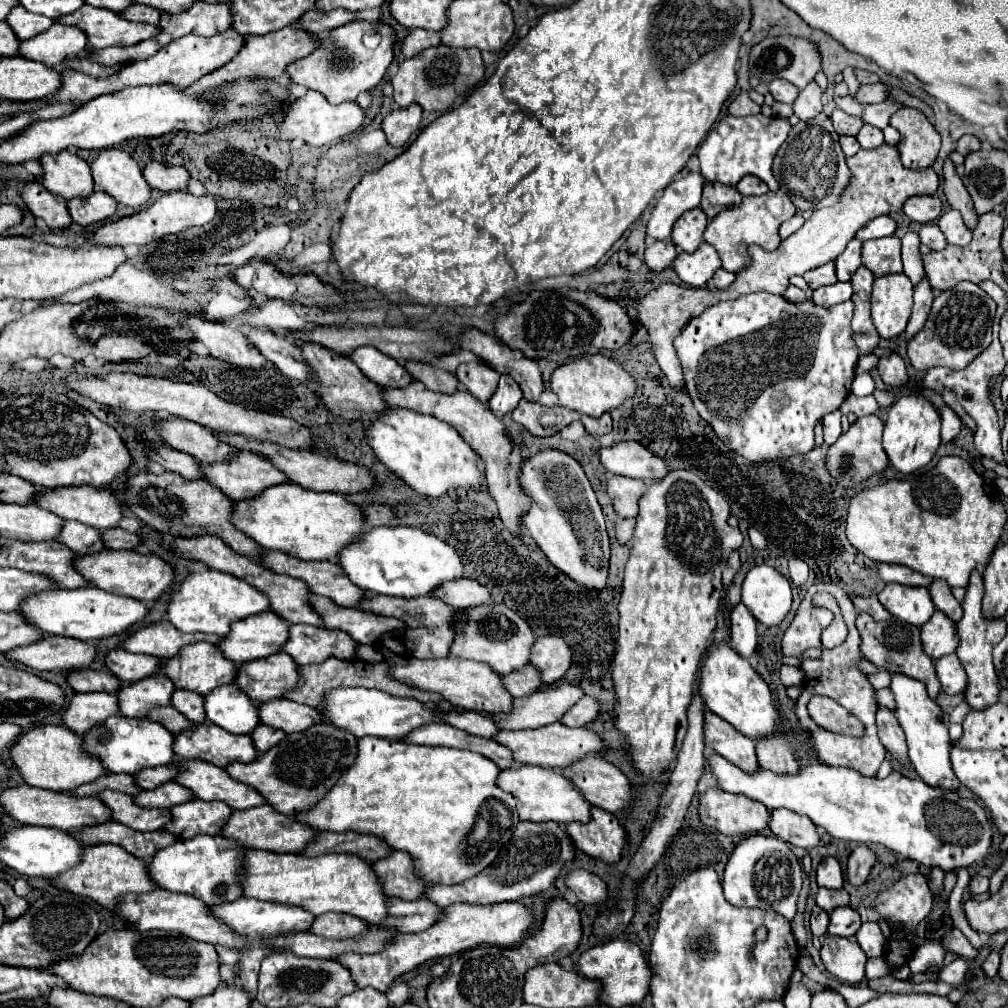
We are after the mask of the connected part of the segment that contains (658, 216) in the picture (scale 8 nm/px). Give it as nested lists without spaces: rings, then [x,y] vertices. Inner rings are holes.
[[[689,173],[687,177],[671,181],[651,211],[651,219],[647,221],[647,237],[655,241],[667,241],[673,223],[685,211],[699,207],[701,189],[703,181],[699,173]]]

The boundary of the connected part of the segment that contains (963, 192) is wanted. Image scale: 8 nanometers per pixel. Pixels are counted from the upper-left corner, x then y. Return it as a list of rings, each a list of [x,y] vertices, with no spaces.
[[[945,159],[945,165],[943,165],[943,191],[949,205],[963,215],[967,229],[973,231],[977,227],[977,213],[973,209],[973,201],[967,189],[961,183],[961,177],[955,173],[955,165],[951,163],[951,159]]]

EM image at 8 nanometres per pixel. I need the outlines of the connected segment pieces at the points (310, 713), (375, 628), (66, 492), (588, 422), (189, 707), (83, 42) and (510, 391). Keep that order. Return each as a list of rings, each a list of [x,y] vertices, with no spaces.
[[[271,699],[257,705],[259,723],[269,725],[273,729],[281,729],[285,733],[297,733],[321,721],[319,713],[313,707],[297,705],[289,699]]]
[[[309,595],[309,605],[321,615],[323,629],[345,631],[357,643],[365,643],[365,645],[373,645],[377,637],[387,631],[405,627],[393,617],[381,617],[363,609],[339,607],[333,605],[333,601],[325,601],[325,597],[317,597],[317,595]]]
[[[81,485],[81,487],[55,487],[55,489],[39,489],[33,497],[33,503],[39,505],[41,509],[47,509],[55,515],[59,515],[61,519],[69,521],[79,521],[83,525],[95,527],[99,531],[117,527],[119,519],[121,519],[121,507],[115,501],[115,495],[111,493],[111,489],[107,487],[89,487],[89,485]]]
[[[609,413],[601,415],[601,417],[589,417],[589,415],[581,415],[581,423],[587,429],[589,435],[605,435],[611,431],[611,417]]]
[[[177,689],[171,695],[171,705],[193,723],[203,723],[203,719],[205,719],[203,697],[197,695],[197,693],[187,693],[183,689]]]
[[[53,23],[41,35],[23,41],[19,45],[19,55],[33,61],[41,61],[49,69],[61,71],[63,59],[79,55],[85,47],[87,47],[87,37],[85,33],[81,33],[81,29],[73,25]]]
[[[501,375],[497,393],[495,393],[495,397],[489,401],[489,407],[491,407],[491,411],[493,411],[495,415],[503,417],[505,413],[513,411],[513,409],[519,405],[521,399],[523,399],[523,393],[521,393],[519,385],[515,383],[515,379],[509,377],[509,375]]]

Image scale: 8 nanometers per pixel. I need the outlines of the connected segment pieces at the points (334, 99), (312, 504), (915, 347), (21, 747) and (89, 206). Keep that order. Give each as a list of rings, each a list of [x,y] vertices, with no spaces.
[[[349,21],[325,35],[319,35],[319,41],[321,45],[313,53],[287,65],[287,73],[293,83],[319,91],[331,105],[355,101],[359,93],[371,91],[383,79],[389,63],[393,61],[395,33],[381,21]]]
[[[279,483],[253,499],[233,503],[231,523],[267,551],[283,551],[303,561],[333,561],[341,545],[365,531],[361,509],[339,493],[317,493],[293,483]]]
[[[959,283],[953,289],[939,293],[933,301],[931,315],[907,345],[909,361],[915,369],[927,371],[931,367],[949,367],[949,369],[965,369],[977,355],[981,355],[991,343],[991,327],[995,317],[995,301],[983,293],[983,289],[975,283]]]
[[[39,725],[27,733],[21,733],[21,737],[9,749],[9,755],[23,781],[39,789],[73,791],[75,787],[89,783],[105,773],[97,757],[87,757],[87,753],[81,753],[81,739],[69,733],[65,725]]]
[[[95,191],[93,195],[89,195],[85,199],[77,197],[77,199],[69,201],[67,207],[69,207],[69,213],[75,223],[89,227],[89,225],[109,219],[117,209],[117,201],[109,195],[105,195],[103,191]]]

